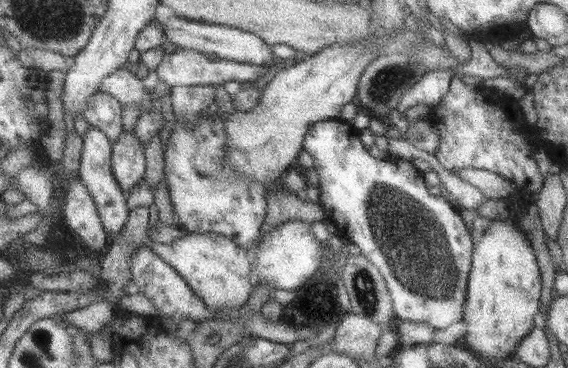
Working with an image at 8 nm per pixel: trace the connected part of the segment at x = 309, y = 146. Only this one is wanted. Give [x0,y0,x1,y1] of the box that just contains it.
[304,119,475,329]

